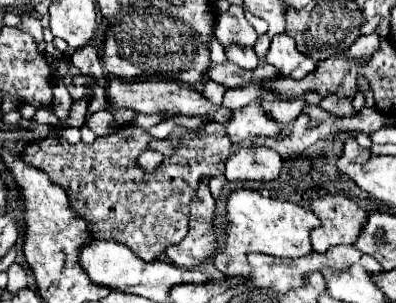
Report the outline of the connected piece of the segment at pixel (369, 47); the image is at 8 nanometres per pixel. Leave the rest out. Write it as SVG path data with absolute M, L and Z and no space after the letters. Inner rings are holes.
M376 33L361 35L348 49L347 56L357 58L364 54L372 54L379 49L379 43L380 39Z

